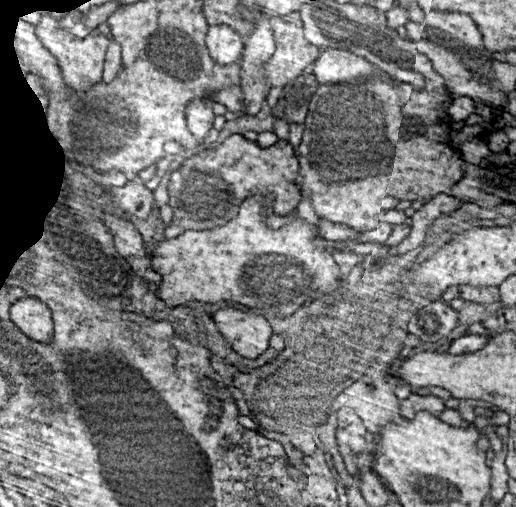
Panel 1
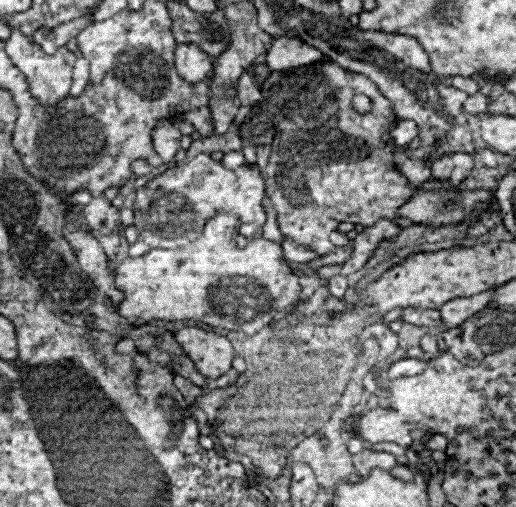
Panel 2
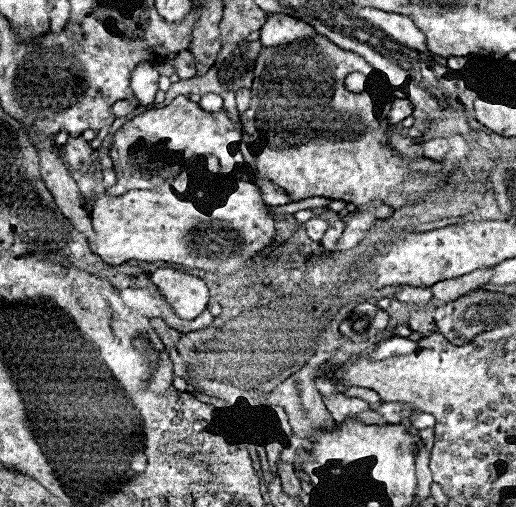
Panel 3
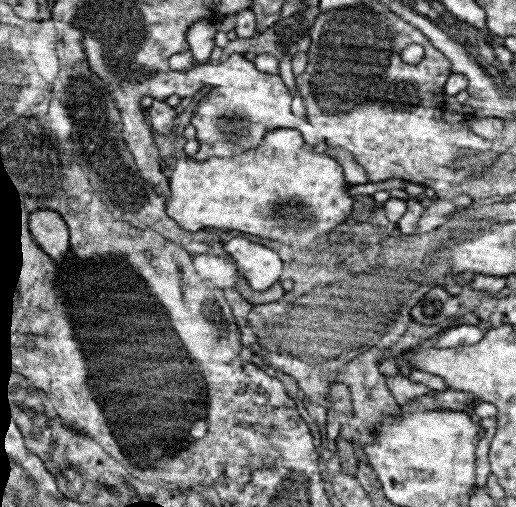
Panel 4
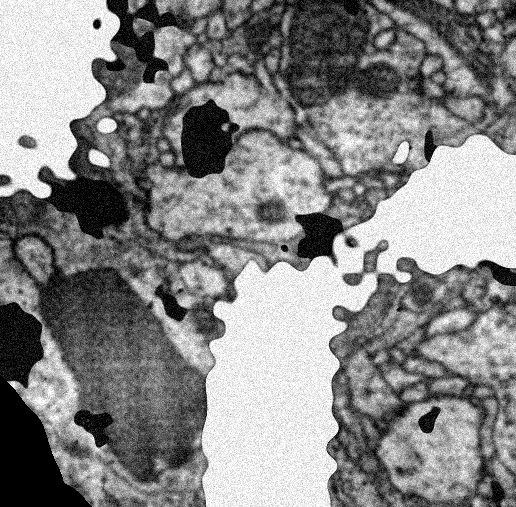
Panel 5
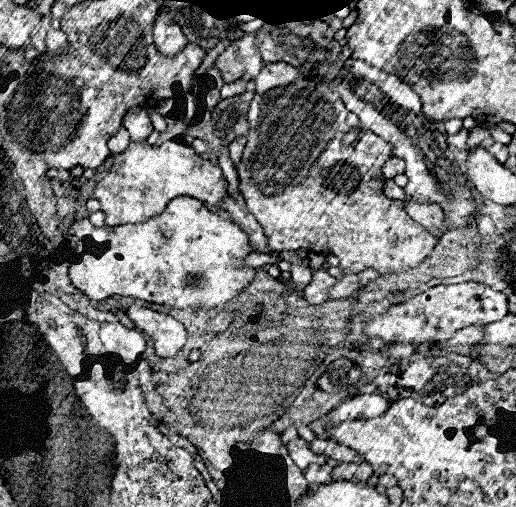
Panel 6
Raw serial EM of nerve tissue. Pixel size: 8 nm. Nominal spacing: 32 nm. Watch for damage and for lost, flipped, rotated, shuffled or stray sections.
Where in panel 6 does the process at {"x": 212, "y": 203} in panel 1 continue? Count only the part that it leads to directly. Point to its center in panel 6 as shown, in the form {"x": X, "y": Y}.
{"x": 139, "y": 183}

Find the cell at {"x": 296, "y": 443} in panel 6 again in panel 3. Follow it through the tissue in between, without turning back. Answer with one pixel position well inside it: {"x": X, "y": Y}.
{"x": 342, "y": 408}

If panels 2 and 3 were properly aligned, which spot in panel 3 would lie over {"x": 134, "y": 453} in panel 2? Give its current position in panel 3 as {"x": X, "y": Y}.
{"x": 108, "y": 394}

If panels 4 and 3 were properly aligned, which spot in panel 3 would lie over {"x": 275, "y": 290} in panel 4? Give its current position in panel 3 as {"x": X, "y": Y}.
{"x": 204, "y": 317}

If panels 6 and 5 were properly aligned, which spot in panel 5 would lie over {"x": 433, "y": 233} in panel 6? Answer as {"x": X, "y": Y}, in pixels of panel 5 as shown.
{"x": 476, "y": 127}

